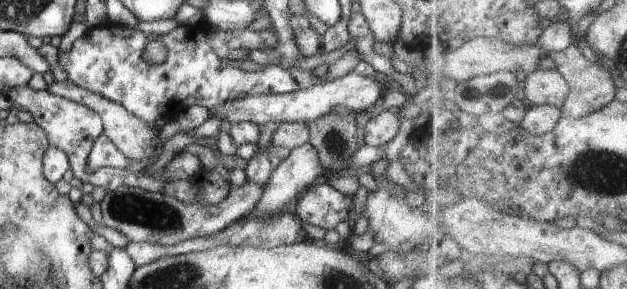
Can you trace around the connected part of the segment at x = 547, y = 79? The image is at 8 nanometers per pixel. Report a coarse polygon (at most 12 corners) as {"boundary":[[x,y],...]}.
{"boundary":[[558,69],[527,75],[524,91],[530,106],[562,109],[571,90]]}

